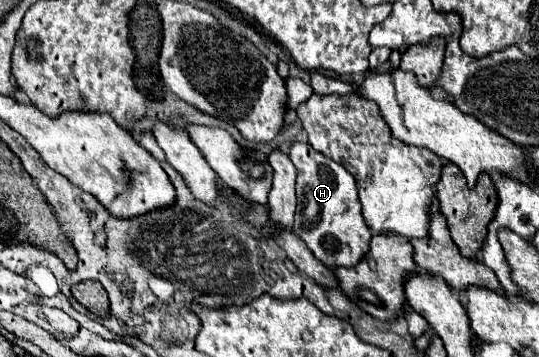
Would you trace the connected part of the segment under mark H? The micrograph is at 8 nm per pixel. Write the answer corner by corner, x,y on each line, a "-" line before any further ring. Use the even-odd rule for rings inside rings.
295,142
289,158
297,168
297,212
293,232
327,268
335,270
339,266
355,266
367,254
369,240
373,236
361,214
355,178
341,168
341,164
315,152
309,144

